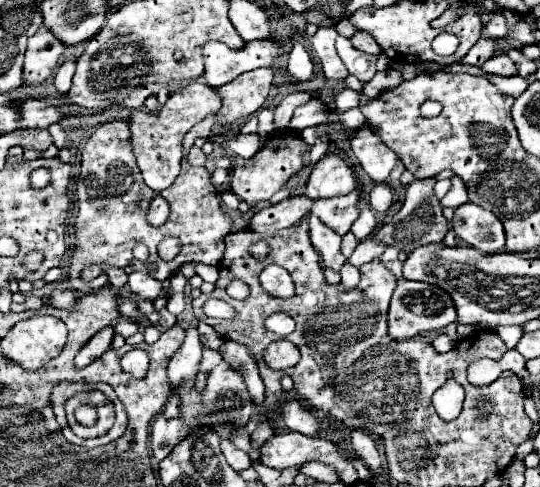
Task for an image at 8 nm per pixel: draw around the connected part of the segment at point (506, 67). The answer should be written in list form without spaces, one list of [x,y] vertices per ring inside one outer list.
[[[498,54],[498,56],[490,58],[488,62],[484,62],[482,70],[488,72],[488,74],[498,74],[498,76],[514,76],[514,74],[518,74],[516,64],[506,54]]]

